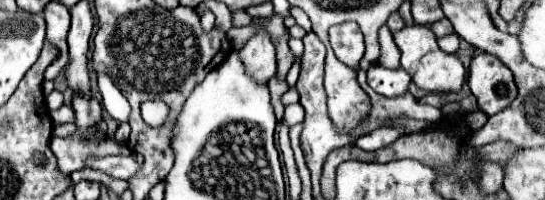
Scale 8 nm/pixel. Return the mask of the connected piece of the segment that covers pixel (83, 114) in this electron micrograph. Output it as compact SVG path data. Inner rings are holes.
M73 97L72 108L75 111L75 125L77 125L77 131L69 137L53 137L51 139L51 151L55 153L57 157L57 165L59 165L59 171L63 171L65 175L73 173L73 171L81 170L85 167L85 159L89 156L103 156L103 155L131 155L129 147L127 145L119 145L117 141L115 143L103 143L107 137L103 133L99 133L97 125L101 123L101 105L97 99L93 97Z

